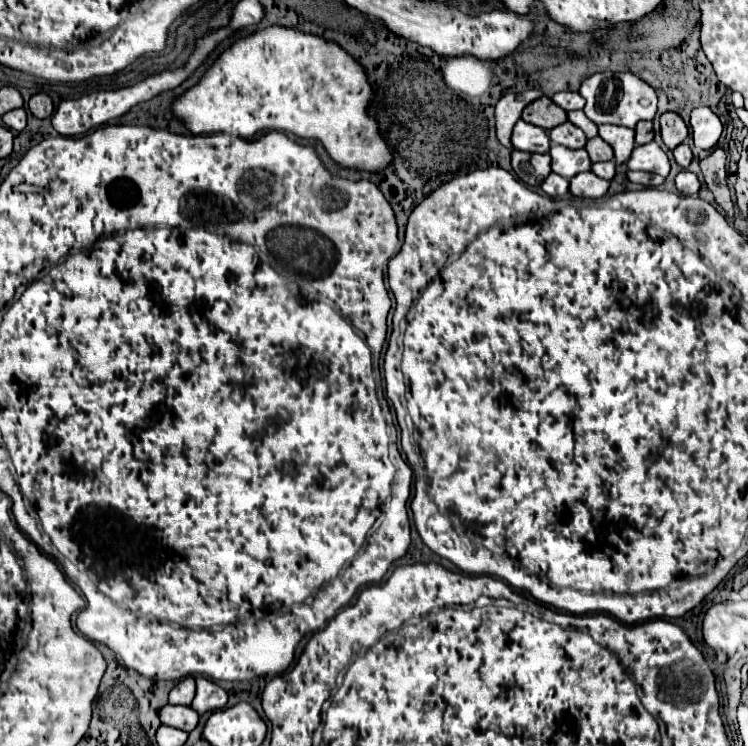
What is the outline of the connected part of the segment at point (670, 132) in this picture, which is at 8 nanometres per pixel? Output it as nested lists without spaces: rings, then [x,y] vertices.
[[[666,112],[660,116],[660,132],[664,144],[670,150],[674,150],[678,144],[682,144],[688,138],[688,128],[676,112]]]

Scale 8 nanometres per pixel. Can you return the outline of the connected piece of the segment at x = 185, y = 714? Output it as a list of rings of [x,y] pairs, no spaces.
[[[166,704],[160,708],[160,720],[162,724],[166,726],[172,726],[172,728],[180,728],[180,730],[194,730],[196,724],[198,724],[198,712],[192,708],[192,706],[172,706],[172,704]]]

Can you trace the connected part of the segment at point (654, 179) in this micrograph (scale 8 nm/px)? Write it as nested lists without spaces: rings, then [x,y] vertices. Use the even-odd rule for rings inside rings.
[[[628,172],[628,180],[630,182],[636,182],[636,184],[642,184],[642,186],[660,186],[664,182],[662,176],[656,176],[656,174],[650,174],[650,172]]]

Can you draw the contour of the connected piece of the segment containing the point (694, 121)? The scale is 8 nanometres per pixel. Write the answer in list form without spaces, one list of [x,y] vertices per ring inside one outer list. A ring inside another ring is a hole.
[[[706,106],[692,110],[690,126],[692,126],[692,134],[694,134],[694,144],[702,150],[712,148],[722,134],[720,118]]]

